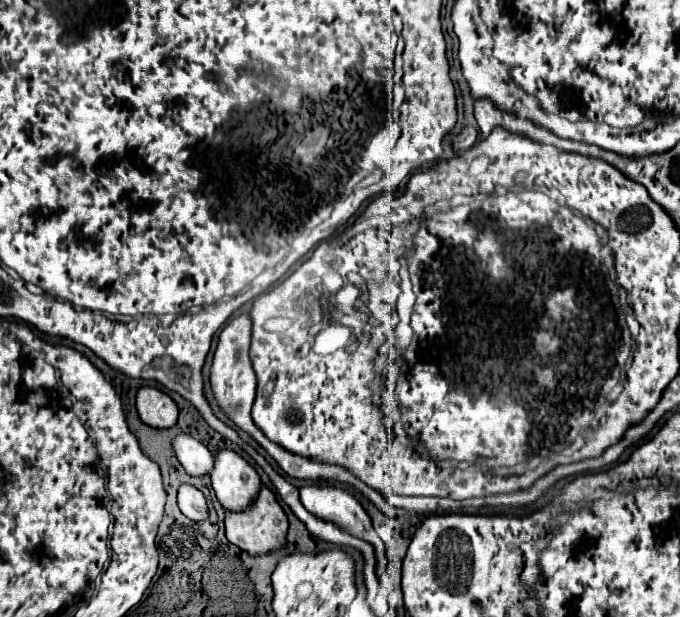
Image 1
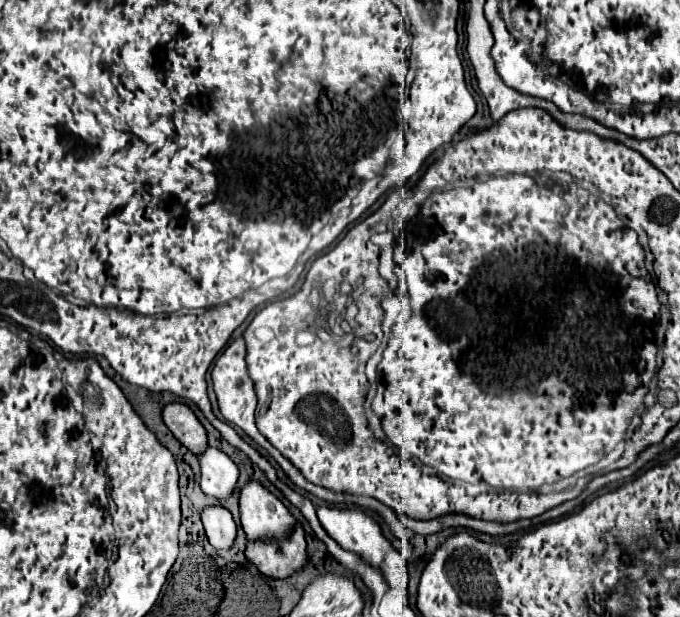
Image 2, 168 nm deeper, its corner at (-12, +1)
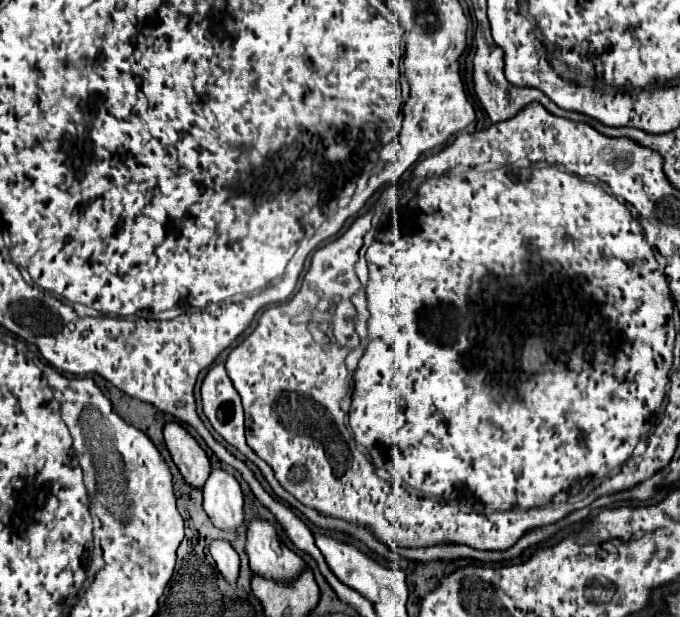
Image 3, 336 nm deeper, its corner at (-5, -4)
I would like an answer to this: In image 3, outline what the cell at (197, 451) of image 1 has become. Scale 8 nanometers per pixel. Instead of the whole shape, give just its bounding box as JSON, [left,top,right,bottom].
[204,469,244,531]

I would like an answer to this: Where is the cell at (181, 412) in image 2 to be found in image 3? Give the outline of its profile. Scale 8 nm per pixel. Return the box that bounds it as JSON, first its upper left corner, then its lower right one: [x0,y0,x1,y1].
[164,423,210,489]

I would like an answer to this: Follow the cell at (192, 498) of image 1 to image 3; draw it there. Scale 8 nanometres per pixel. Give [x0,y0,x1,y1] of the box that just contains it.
[210,541,240,585]

